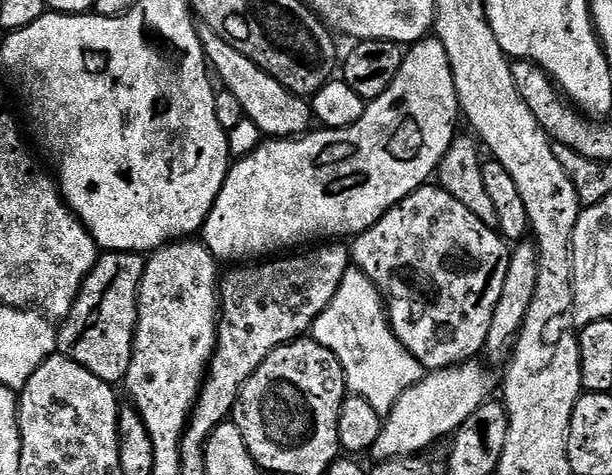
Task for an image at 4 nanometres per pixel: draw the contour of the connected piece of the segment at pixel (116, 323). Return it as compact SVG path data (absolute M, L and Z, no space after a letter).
M103 252L91 273L85 278L73 310L66 320L62 321L57 332L57 348L62 355L85 366L85 370L97 374L97 378L112 386L118 385L118 380L120 383L127 378L139 317L139 287L143 281L144 263L144 257L138 252Z

